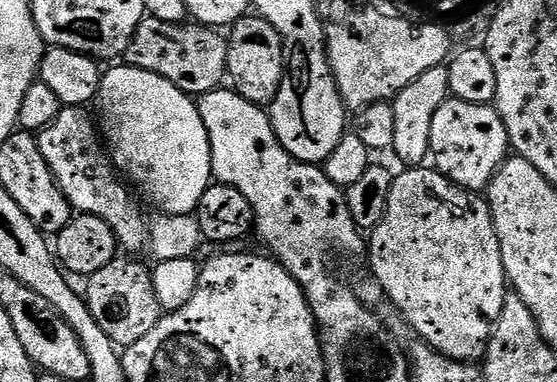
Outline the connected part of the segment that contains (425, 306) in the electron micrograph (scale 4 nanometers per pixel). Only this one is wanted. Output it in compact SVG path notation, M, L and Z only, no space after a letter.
M426 165L399 170L392 193L388 193L388 209L384 209L380 225L369 232L368 251L369 247L370 271L375 281L421 342L461 363L474 363L485 356L494 322L500 317L500 309L504 309L508 280L490 205L481 194L465 191Z

